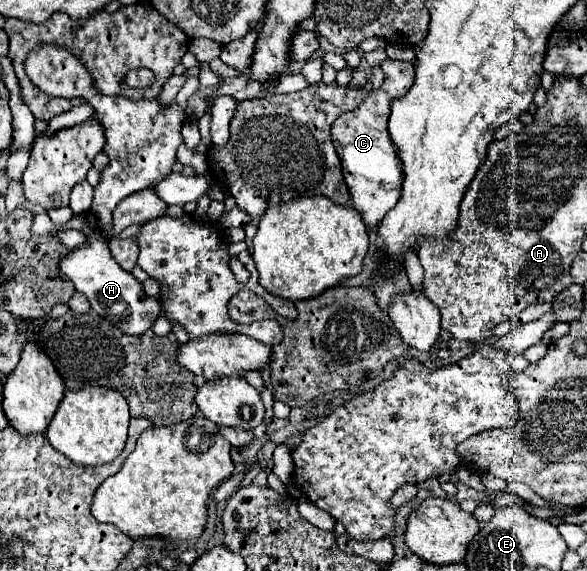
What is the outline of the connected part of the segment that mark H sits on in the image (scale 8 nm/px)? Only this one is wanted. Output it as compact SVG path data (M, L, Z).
M90 232L88 242L80 248L74 248L72 254L64 258L64 262L60 262L60 272L68 280L72 280L76 290L90 300L92 310L96 310L102 318L108 318L128 336L142 336L146 330L152 328L162 312L160 302L144 292L142 282L138 282L130 272L120 268L120 264L108 254L104 236L98 232Z

